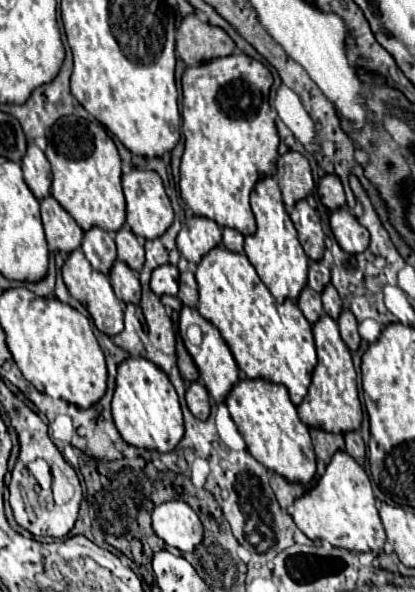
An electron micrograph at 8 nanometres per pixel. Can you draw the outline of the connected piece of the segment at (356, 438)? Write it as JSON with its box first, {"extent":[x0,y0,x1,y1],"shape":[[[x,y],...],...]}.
{"extent":[344,431,364,465],"shape":[[[350,431],[350,433],[344,433],[344,439],[346,439],[346,453],[360,465],[364,465],[364,441],[360,437],[358,431]]]}

